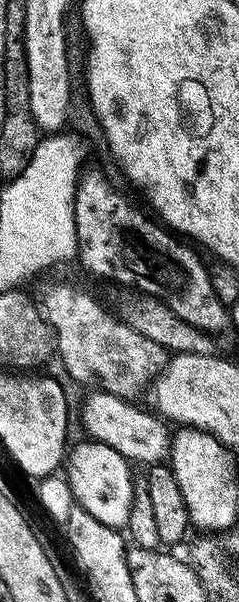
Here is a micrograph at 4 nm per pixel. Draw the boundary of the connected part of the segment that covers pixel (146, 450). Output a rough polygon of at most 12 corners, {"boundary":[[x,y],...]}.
{"boundary":[[105,391],[81,407],[90,440],[131,463],[170,456],[160,416]]}

